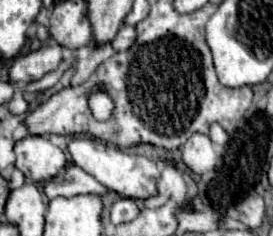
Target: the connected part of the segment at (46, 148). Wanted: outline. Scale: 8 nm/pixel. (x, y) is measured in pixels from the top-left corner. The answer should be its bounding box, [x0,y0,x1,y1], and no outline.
[16,135,69,183]

